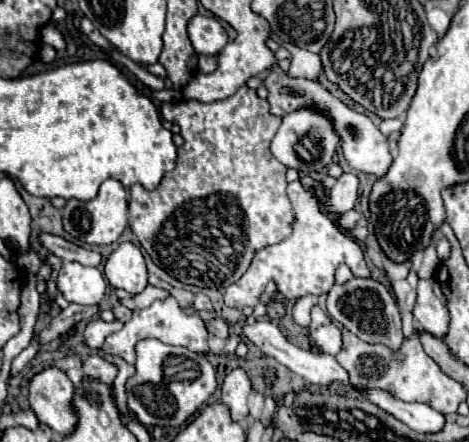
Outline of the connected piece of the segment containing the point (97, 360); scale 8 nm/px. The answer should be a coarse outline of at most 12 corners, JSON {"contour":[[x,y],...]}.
{"contour":[[92,353],[82,371],[88,379],[112,387],[118,367]]}

